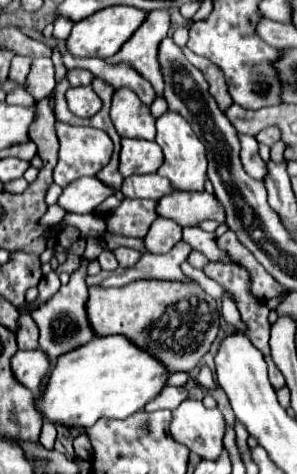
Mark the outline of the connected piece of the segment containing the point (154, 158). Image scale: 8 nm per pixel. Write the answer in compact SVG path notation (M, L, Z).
M123 139L121 141L119 173L123 177L157 173L161 165L163 165L163 153L155 141L145 141L145 139Z

